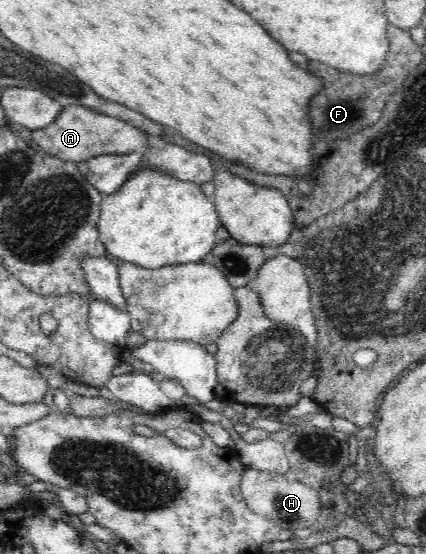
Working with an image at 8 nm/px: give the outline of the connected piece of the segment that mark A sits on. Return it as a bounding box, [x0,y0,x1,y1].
[30,104,148,162]

